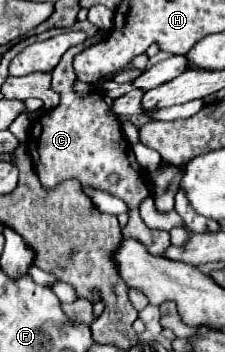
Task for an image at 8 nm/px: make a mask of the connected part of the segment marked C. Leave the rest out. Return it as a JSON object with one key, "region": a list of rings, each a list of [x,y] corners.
{"region":[[[98,30],[86,42],[68,48],[60,64],[52,70],[52,88],[56,88],[62,94],[62,100],[56,108],[48,110],[32,124],[30,156],[34,158],[36,174],[38,174],[38,162],[40,162],[40,182],[44,186],[56,186],[68,178],[76,178],[84,186],[106,190],[118,196],[120,200],[124,200],[128,206],[130,222],[122,230],[122,236],[132,236],[140,240],[148,248],[148,252],[152,252],[154,256],[160,256],[164,248],[170,246],[170,233],[164,230],[150,230],[138,214],[138,206],[144,198],[150,196],[150,188],[148,188],[144,170],[136,164],[134,152],[120,130],[120,120],[110,114],[102,94],[92,92],[90,96],[82,98],[74,90],[74,82],[76,82],[76,74],[72,68],[74,56],[98,44],[104,36],[106,36],[106,30]]]}

